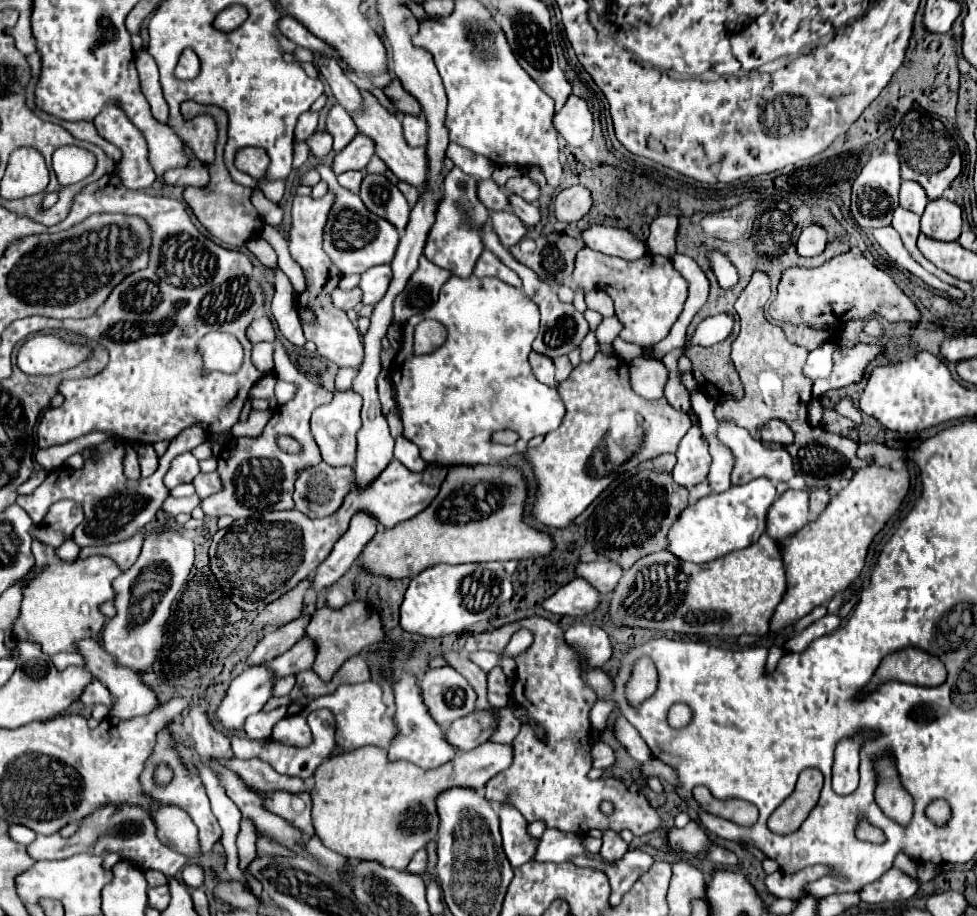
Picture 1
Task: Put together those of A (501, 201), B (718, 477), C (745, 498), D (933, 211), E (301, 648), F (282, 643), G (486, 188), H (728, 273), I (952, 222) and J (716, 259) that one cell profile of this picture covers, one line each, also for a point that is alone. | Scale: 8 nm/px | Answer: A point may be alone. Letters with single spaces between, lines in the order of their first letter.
A G
B
C
D I
E
F
H J

